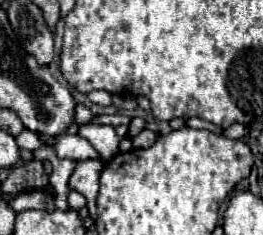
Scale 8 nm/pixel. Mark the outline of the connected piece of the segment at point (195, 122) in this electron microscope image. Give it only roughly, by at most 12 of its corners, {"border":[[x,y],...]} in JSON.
{"border":[[198,117],[188,118],[186,126],[221,134],[223,129]]}

